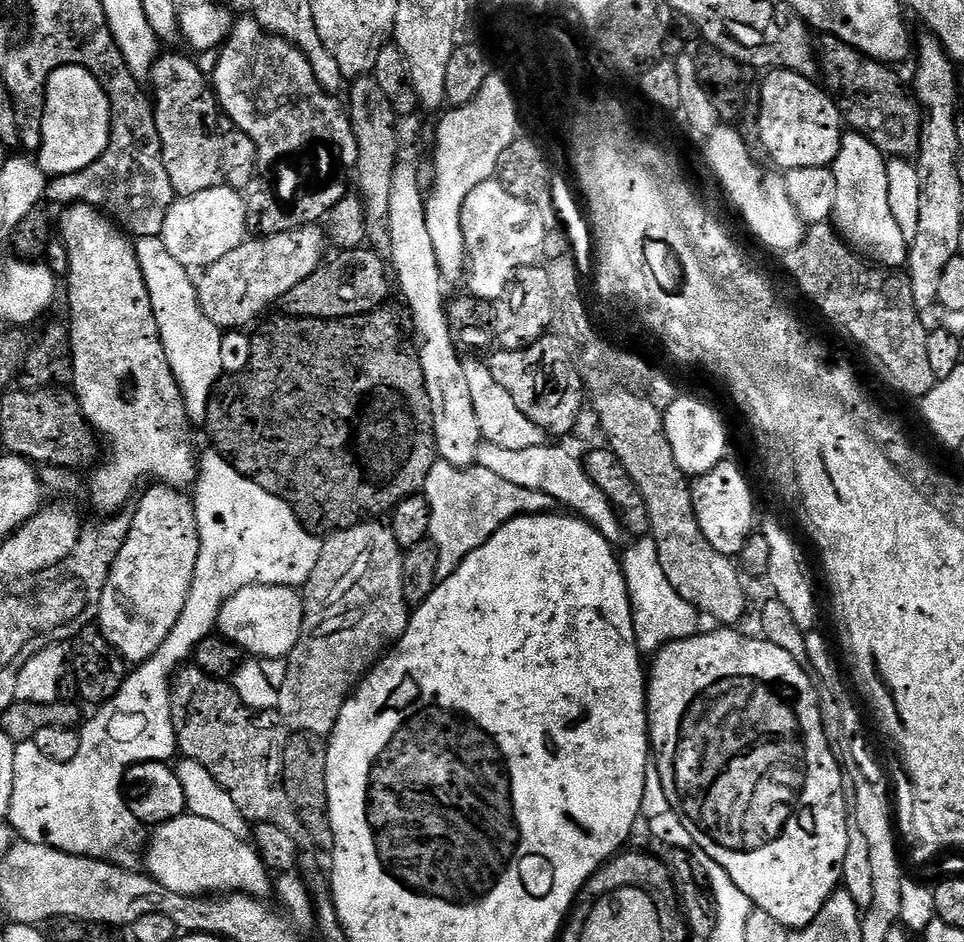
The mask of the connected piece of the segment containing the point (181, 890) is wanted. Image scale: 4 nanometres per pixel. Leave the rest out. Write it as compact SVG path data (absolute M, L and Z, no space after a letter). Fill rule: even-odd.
M191 814L174 817L155 829L148 844L147 875L174 894L203 896L243 892L246 896L267 897L270 892L270 869L262 862L248 840L234 838L230 830L206 818Z

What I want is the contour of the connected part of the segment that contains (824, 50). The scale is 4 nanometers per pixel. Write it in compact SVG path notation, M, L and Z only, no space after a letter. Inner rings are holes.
M821 35L818 40L818 72L825 89L834 97L836 107L845 125L848 124L853 133L862 135L869 140L878 151L883 152L888 158L912 158L920 150L920 121L922 113L916 102L915 95L900 81L896 72L891 72L887 63L865 56L856 48L842 43L837 36Z

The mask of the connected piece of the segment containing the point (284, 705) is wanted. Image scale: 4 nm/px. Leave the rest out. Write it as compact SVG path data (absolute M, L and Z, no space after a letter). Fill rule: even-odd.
M365 522L353 528L343 528L340 532L331 533L322 543L322 554L318 558L318 566L314 566L314 574L310 574L307 584L303 585L302 595L304 598L304 621L302 622L302 634L294 646L294 650L288 653L286 659L288 669L286 680L280 687L278 698L278 715L285 720L292 732L309 732L322 737L329 737L342 714L342 706L345 700L352 695L357 684L364 679L366 673L395 645L396 641L404 635L408 629L410 619L410 605L404 597L404 583L402 582L402 566L404 565L404 552L398 546L398 542L392 534L392 529L384 522Z

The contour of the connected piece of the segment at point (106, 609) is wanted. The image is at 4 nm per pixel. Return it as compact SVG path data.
M171 486L156 487L160 488L150 489L141 498L140 512L131 513L126 542L112 563L100 599L100 632L132 666L150 659L174 630L190 594L200 549L191 499Z

